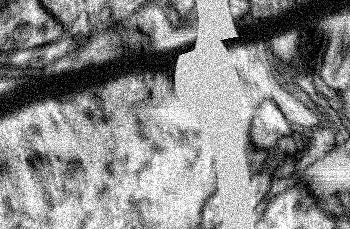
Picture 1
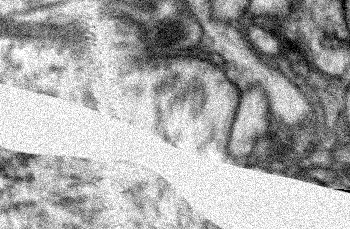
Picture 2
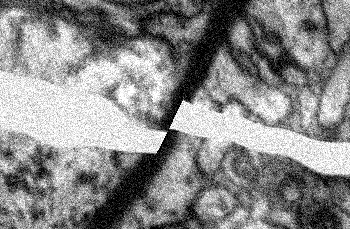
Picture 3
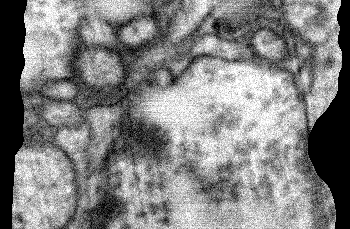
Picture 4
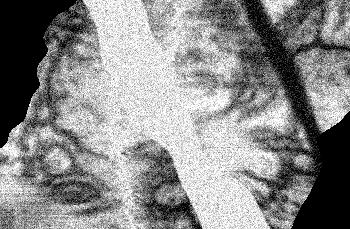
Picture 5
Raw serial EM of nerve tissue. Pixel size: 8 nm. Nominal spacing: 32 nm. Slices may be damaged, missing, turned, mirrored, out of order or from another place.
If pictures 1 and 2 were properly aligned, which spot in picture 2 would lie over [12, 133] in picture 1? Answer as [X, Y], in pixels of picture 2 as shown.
[46, 189]

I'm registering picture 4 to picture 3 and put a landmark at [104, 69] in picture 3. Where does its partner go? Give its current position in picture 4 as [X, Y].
[133, 212]

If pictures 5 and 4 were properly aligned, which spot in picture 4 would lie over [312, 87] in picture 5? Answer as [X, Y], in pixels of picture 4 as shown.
[49, 188]

